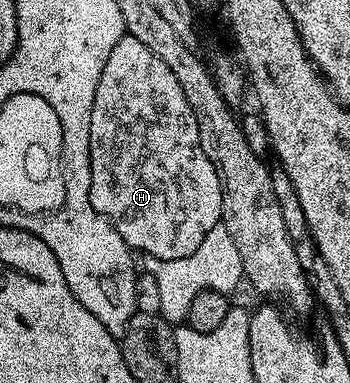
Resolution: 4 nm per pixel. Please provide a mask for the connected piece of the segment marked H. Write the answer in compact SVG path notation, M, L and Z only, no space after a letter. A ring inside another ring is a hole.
M125 34L107 58L92 105L96 107L96 114L91 114L94 122L90 122L88 132L102 132L106 126L116 128L116 124L112 124L118 118L116 114L128 114L130 130L134 130L138 136L136 154L130 154L130 162L126 162L124 158L110 158L108 154L102 154L104 150L98 150L100 146L96 144L96 154L89 158L91 178L88 182L94 185L94 196L100 196L98 206L108 210L112 204L112 214L124 216L124 220L128 220L124 222L128 226L120 226L119 234L133 251L140 250L139 253L143 255L166 261L189 257L202 244L206 234L219 225L223 219L223 206L216 167L202 150L198 122L190 102L186 101L186 94L183 93L178 78L174 77L166 62L158 58L145 43ZM124 100L130 100L130 106L126 106L130 110L116 112Z

